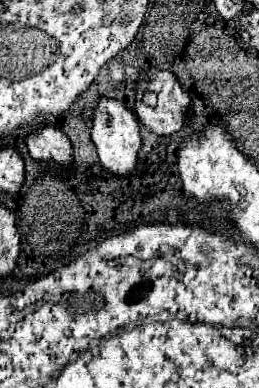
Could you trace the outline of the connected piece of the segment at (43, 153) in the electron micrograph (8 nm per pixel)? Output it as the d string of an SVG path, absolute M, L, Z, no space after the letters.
M43 125L41 129L29 133L25 137L25 145L29 155L37 161L55 161L61 167L69 167L71 161L71 143L67 135L57 125Z

